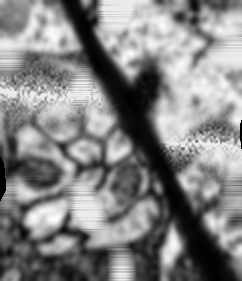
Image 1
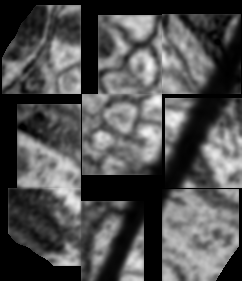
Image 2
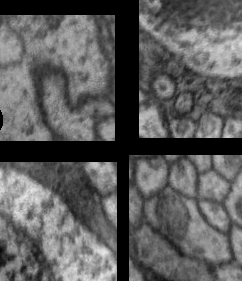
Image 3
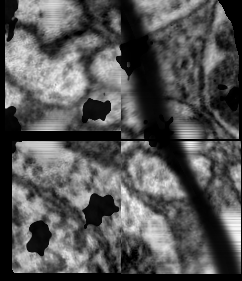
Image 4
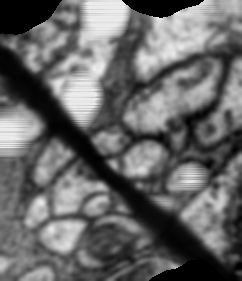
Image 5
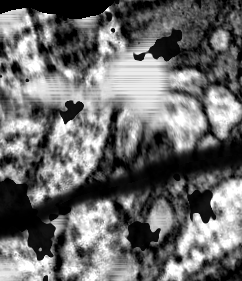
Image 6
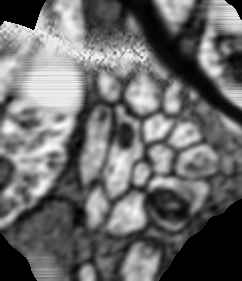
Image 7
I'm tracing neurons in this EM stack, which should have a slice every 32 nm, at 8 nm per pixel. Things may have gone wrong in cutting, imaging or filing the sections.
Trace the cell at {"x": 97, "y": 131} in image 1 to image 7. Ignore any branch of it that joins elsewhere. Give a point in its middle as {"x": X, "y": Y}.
{"x": 186, "y": 133}

